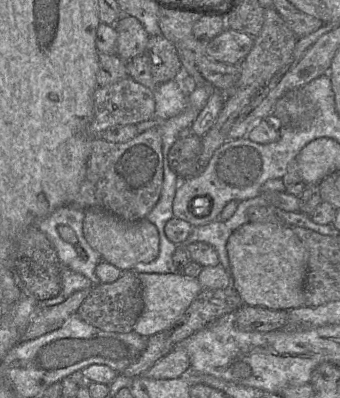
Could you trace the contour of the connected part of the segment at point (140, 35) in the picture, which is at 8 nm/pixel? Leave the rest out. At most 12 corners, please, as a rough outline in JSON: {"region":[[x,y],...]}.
{"region":[[121,16],[116,55],[128,62],[145,53],[150,35],[138,19]]}

